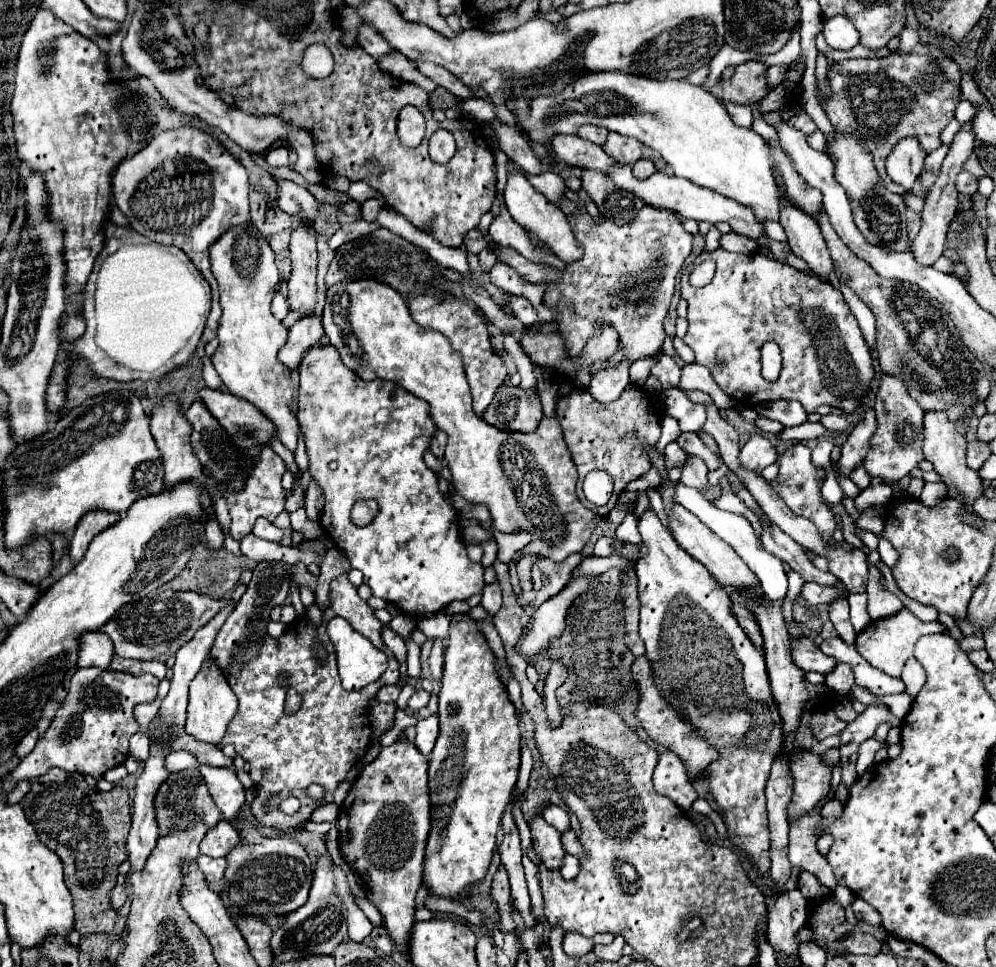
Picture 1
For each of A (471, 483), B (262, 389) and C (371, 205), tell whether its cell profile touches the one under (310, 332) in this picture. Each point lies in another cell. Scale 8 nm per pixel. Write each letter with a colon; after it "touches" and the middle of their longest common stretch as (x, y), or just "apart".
A: touches (322, 325)
B: touches (279, 359)
C: apart

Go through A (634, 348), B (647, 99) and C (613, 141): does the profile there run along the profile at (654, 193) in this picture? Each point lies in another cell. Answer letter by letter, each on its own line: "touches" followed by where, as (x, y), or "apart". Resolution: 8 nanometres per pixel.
A: touches (664, 208)
B: touches (722, 195)
C: touches (623, 163)

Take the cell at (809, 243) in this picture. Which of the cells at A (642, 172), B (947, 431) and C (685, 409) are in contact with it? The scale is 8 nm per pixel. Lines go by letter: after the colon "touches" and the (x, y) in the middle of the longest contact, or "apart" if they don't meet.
A: apart
B: apart
C: apart

